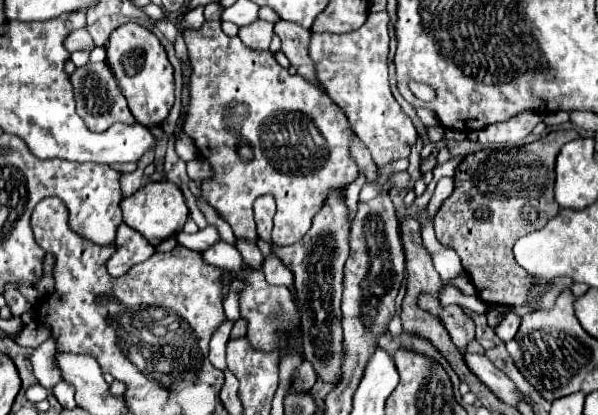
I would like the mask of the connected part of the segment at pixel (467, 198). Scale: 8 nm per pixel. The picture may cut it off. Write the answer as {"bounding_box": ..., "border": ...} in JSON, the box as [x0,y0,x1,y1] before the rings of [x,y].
{"bounding_box":[434,129,580,305],"border":[[[560,129],[550,131],[546,137],[512,149],[480,149],[476,153],[466,155],[466,159],[456,167],[454,175],[454,193],[442,203],[440,211],[434,219],[434,231],[440,243],[450,245],[460,261],[464,271],[470,275],[478,297],[484,303],[506,303],[512,305],[512,293],[520,293],[520,275],[514,277],[512,273],[512,241],[516,241],[516,235],[526,235],[534,229],[538,229],[540,219],[542,227],[558,213],[558,203],[554,201],[554,173],[542,173],[542,165],[552,165],[550,171],[554,171],[556,155],[560,153],[562,145],[566,145],[572,139],[578,139],[580,135],[574,129]]]}

